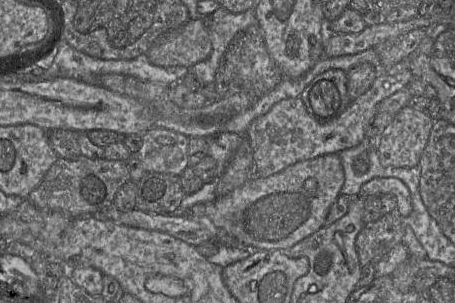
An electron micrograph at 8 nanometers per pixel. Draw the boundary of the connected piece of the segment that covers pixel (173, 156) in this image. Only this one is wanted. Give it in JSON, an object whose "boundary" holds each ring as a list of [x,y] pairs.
{"boundary":[[[152,127],[142,135],[142,145],[137,152],[133,152],[141,161],[146,172],[169,173],[179,176],[189,165],[188,146],[190,137],[161,127]]]}

